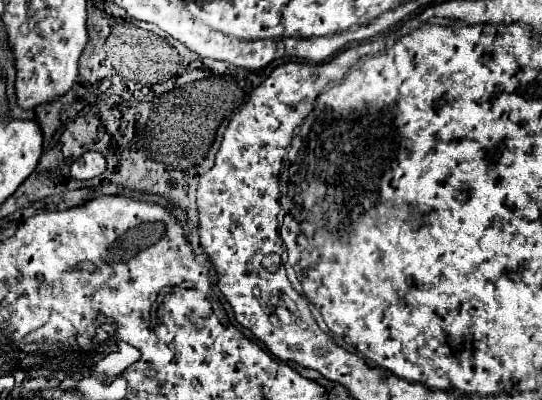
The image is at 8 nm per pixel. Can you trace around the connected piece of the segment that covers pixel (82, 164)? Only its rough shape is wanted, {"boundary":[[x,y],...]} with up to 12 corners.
{"boundary":[[87,151],[71,165],[73,179],[105,171],[105,157]]}

